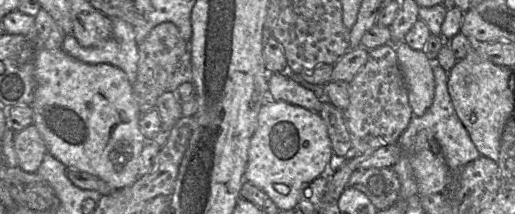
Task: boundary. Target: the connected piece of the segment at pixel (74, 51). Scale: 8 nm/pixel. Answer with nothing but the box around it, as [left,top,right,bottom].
[62,19,140,85]

